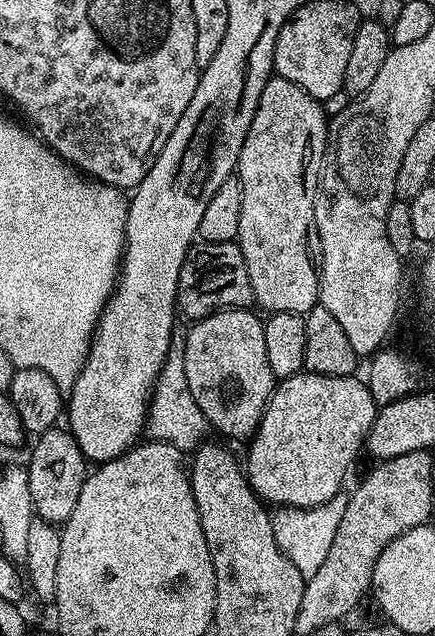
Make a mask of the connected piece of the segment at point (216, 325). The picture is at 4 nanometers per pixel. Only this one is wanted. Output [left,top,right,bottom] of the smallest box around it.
[184,308,276,441]

